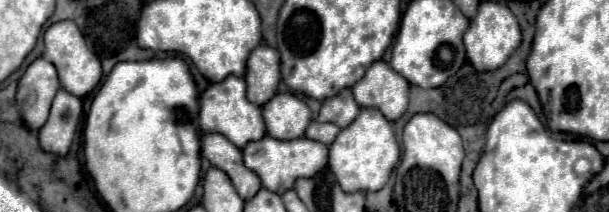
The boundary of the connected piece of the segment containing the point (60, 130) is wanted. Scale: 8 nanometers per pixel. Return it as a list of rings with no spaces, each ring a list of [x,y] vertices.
[[[58,90],[50,108],[50,116],[46,124],[38,130],[42,150],[58,156],[66,156],[70,150],[76,126],[80,122],[80,116],[82,116],[80,98],[68,94],[66,90]]]

